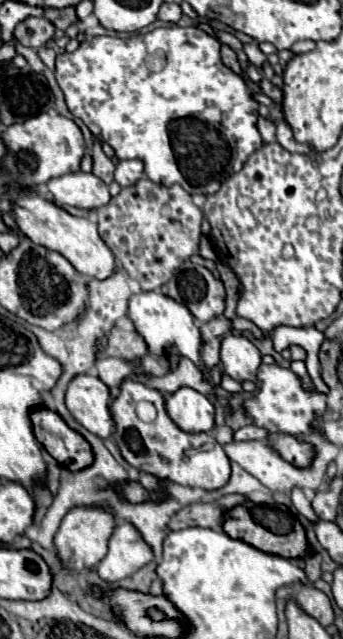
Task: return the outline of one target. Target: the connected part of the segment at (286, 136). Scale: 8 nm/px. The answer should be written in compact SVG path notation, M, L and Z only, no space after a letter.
M285 121L276 123L276 138L278 143L292 153L311 154L313 151L307 144L297 143L289 125Z

